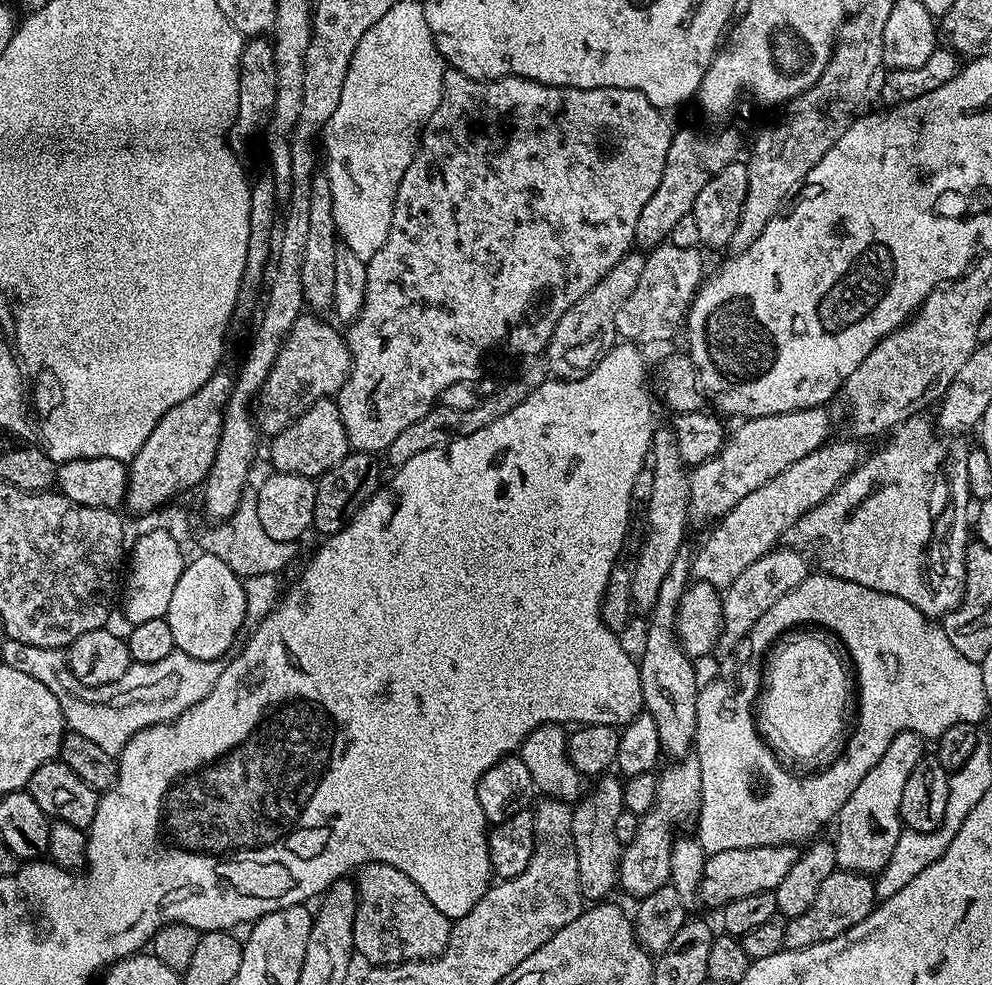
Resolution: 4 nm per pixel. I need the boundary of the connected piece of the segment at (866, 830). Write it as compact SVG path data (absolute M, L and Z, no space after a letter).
M897 732L895 738L888 742L886 754L878 758L878 762L854 786L854 794L846 798L834 821L836 836L836 866L846 872L862 872L878 874L890 862L890 854L894 854L894 846L902 831L900 819L900 803L902 789L906 786L906 778L910 778L910 770L925 759L925 737L916 732Z

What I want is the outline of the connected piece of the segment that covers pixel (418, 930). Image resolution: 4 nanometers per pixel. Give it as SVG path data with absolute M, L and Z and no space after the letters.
M366 864L355 873L356 913L354 914L354 949L360 952L372 966L405 964L407 960L432 960L446 950L452 933L453 921L402 870L394 870L389 864Z

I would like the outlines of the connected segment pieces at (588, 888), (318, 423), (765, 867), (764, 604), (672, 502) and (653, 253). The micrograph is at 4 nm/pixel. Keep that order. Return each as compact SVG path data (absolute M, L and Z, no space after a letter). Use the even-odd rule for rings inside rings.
M601 775L595 784L596 789L592 793L589 791L583 798L577 799L572 808L572 837L574 846L578 850L580 895L588 902L603 901L605 898L611 897L608 895L612 891L617 891L622 845L615 833L615 826L618 816L626 810L624 785L619 775Z
M331 399L314 402L314 406L310 406L290 426L286 426L286 430L282 430L282 434L271 437L270 444L272 444L272 449L269 450L268 456L272 459L272 468L276 472L289 472L311 478L323 477L326 470L330 470L338 462L342 462L342 458L350 451L346 438L346 426L342 422L338 406Z
M775 844L742 850L722 850L711 853L705 862L699 895L699 903L708 908L723 909L725 904L746 894L771 892L786 878L790 866L794 866L798 855L796 844Z
M777 546L768 552L758 562L746 566L730 586L722 592L722 610L724 614L724 629L720 635L719 651L728 652L731 648L741 647L742 642L747 641L752 628L778 602L778 598L785 596L810 575L808 568L809 557L803 551L791 546ZM805 556L805 557L804 557Z
M657 427L652 434L650 453L650 487L648 490L648 533L644 536L644 545L640 548L640 557L636 560L636 569L630 575L632 585L632 603L637 609L650 610L656 605L658 590L666 578L666 570L682 554L684 531L690 521L688 502L688 474L683 458L678 454L676 435L671 427Z
M670 242L657 244L646 255L646 267L642 269L642 278L638 278L638 286L634 286L630 298L622 302L622 310L618 310L616 319L616 335L621 341L637 346L644 344L660 344L668 340L676 331L685 327L688 318L688 309L692 306L692 300L700 290L700 285L705 279L704 260L700 257L699 247L687 248L686 246L674 246Z

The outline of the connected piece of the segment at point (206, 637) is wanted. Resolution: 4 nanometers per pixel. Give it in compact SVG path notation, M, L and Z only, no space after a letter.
M207 554L199 555L193 560L191 557L185 563L182 578L178 578L178 586L174 586L174 595L170 598L166 619L179 651L190 654L190 658L195 660L220 660L229 655L228 647L235 642L240 627L246 624L248 599L244 593L244 580L236 576L235 571L226 562Z

